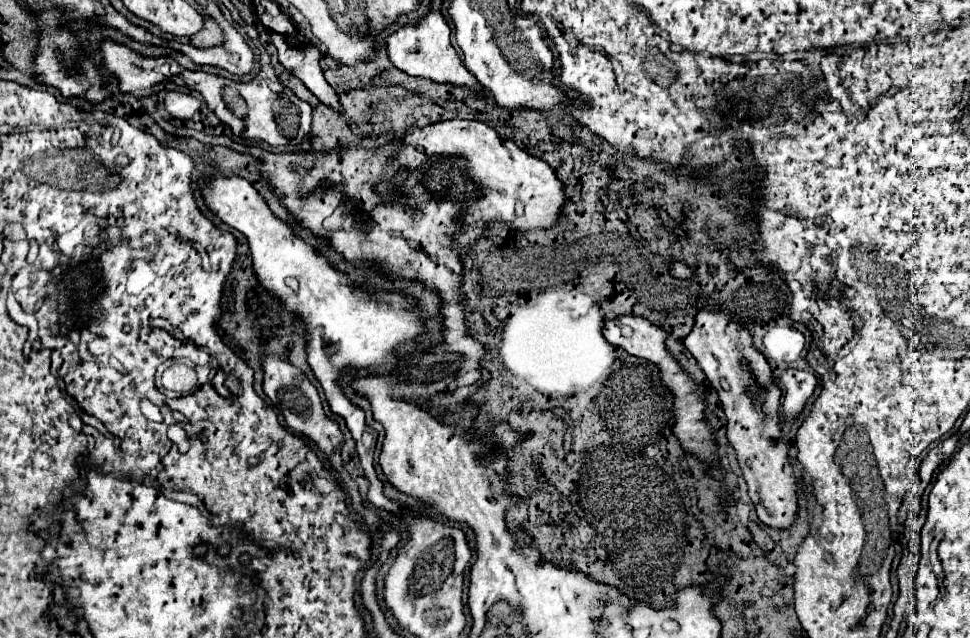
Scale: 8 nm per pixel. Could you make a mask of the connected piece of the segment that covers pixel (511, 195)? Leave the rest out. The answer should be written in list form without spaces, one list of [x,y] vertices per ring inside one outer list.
[[[435,122],[433,126],[409,130],[409,134],[405,134],[405,146],[409,150],[409,156],[405,160],[419,160],[419,166],[423,166],[425,158],[433,154],[441,158],[467,158],[467,174],[481,182],[481,190],[485,192],[483,198],[479,198],[467,208],[471,210],[469,226],[477,226],[479,236],[489,230],[491,222],[501,222],[509,232],[523,234],[537,228],[549,230],[563,216],[567,194],[563,182],[555,176],[553,168],[549,168],[547,162],[517,148],[511,140],[501,140],[499,134],[483,122]]]

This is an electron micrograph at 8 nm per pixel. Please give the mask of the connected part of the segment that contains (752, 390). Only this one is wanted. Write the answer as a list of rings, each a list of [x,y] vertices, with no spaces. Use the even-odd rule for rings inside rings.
[[[697,312],[693,332],[685,338],[685,346],[695,356],[697,364],[709,378],[711,386],[717,390],[723,410],[727,416],[727,440],[737,452],[737,460],[743,472],[745,482],[749,484],[749,496],[755,504],[757,516],[763,524],[773,528],[789,528],[795,520],[795,486],[797,480],[787,462],[787,446],[781,442],[779,428],[779,396],[781,390],[767,380],[769,370],[763,354],[757,352],[751,344],[751,334],[731,322],[725,314]],[[735,358],[755,362],[755,370],[749,370],[749,364],[737,364]],[[759,366],[765,366],[765,372],[759,372]]]

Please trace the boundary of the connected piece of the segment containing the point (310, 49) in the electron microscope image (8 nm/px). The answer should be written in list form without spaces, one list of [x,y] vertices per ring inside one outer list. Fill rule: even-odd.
[[[269,34],[269,38],[271,44],[277,48],[277,56],[283,68],[289,70],[293,76],[297,76],[323,104],[339,110],[337,94],[323,78],[319,66],[321,60],[319,48],[311,44],[307,38],[305,38],[305,46],[297,46],[297,50],[293,50],[293,46],[289,46],[289,42],[285,42],[285,38],[281,38],[279,34]]]

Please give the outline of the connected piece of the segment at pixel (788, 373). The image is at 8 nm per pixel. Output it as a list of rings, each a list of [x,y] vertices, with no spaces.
[[[785,368],[777,380],[777,386],[781,386],[781,390],[785,392],[781,400],[781,408],[785,420],[791,424],[799,418],[807,400],[813,396],[817,386],[817,376],[805,370]]]

